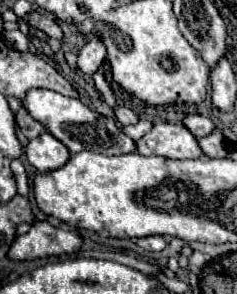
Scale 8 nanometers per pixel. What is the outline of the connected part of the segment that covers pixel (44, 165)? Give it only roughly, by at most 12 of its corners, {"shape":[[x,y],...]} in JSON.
{"shape":[[53,135],[27,143],[29,165],[39,173],[63,167],[71,153]]}

